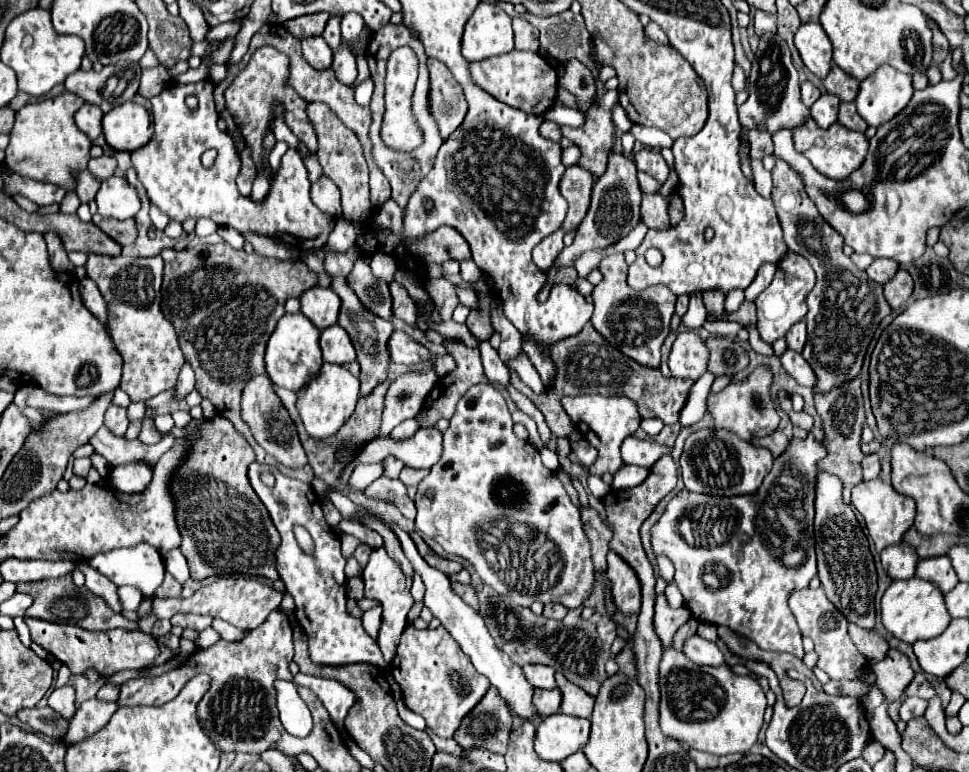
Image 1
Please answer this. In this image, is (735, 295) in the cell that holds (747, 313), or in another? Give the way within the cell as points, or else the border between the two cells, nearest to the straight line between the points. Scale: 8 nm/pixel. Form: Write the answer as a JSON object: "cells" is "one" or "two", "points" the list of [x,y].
{"cells":"two","points":[[725,313],[727,313],[727,315],[731,315],[731,313],[736,313],[745,301]]}

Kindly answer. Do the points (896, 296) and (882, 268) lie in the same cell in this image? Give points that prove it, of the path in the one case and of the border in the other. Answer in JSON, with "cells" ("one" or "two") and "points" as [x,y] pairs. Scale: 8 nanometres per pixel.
{"cells":"two","points":[[883,285],[886,284],[888,280],[891,280],[900,268]]}

